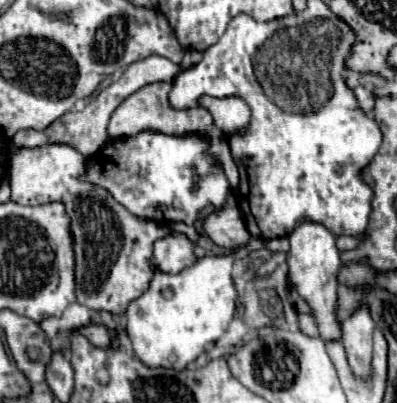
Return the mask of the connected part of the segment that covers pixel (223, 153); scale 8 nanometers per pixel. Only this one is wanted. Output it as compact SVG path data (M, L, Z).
M150 83L144 85L142 89L138 89L136 93L132 93L130 97L126 97L116 111L110 117L108 123L108 135L112 139L122 139L122 137L136 137L142 131L158 131L164 135L200 135L208 139L208 153L218 161L218 165L224 169L230 189L236 191L238 189L238 171L236 171L236 163L232 161L230 149L228 149L228 141L224 137L224 133L216 127L212 115L202 109L202 107L194 107L194 109L184 109L184 111L176 111L168 105L168 91L170 91L170 83Z

